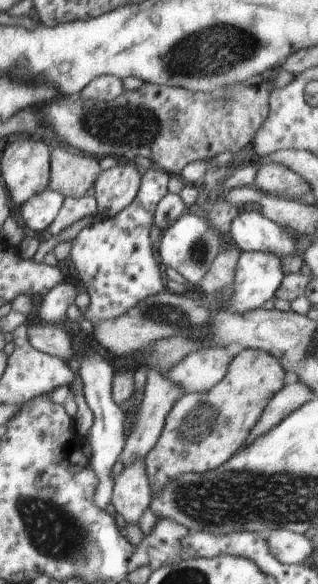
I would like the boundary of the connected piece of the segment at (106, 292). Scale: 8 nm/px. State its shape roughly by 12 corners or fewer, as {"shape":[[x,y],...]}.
{"shape":[[171,175],[84,227],[70,258],[102,322],[166,288],[150,228]]}

